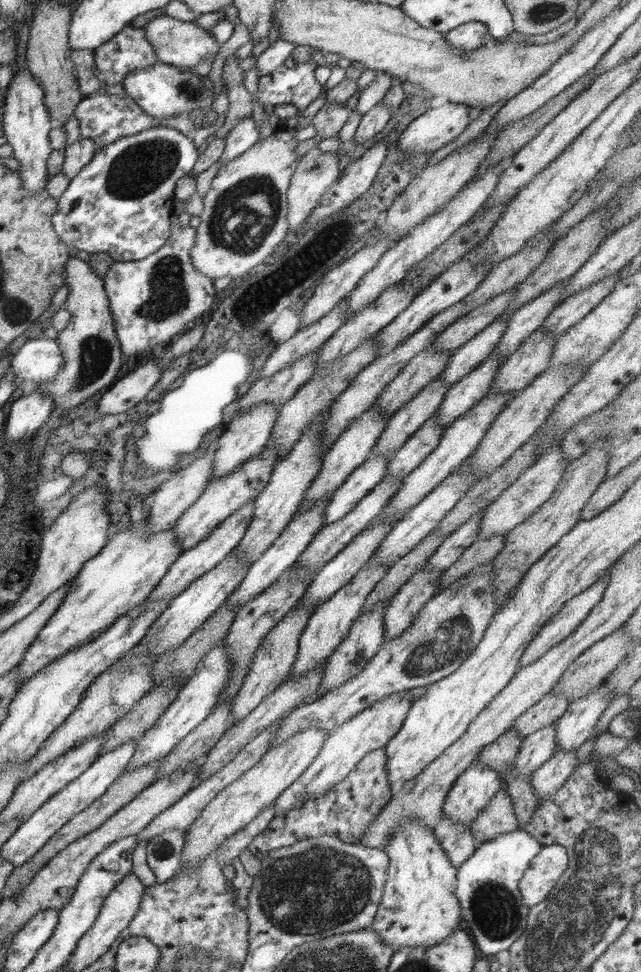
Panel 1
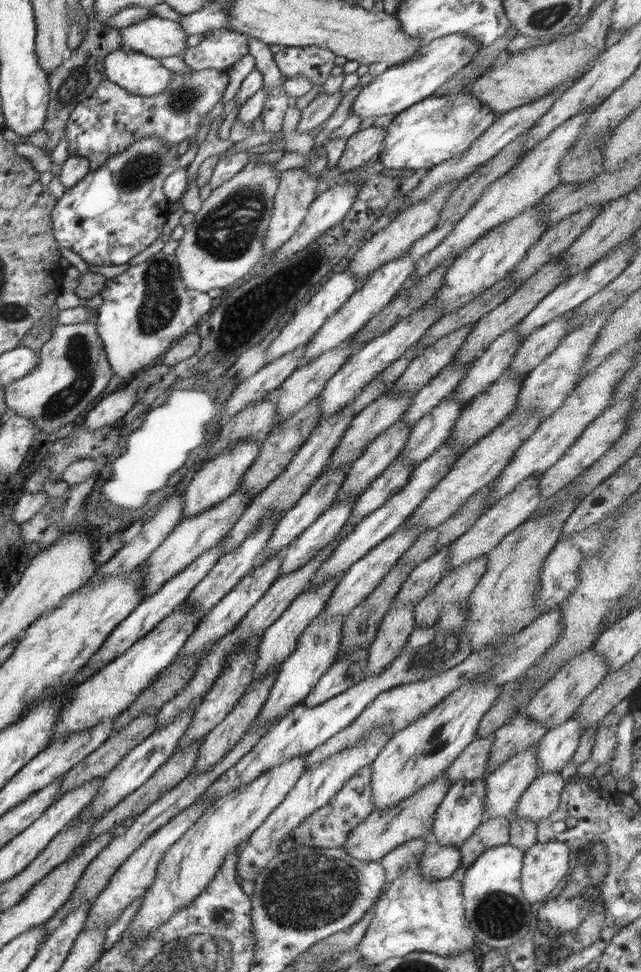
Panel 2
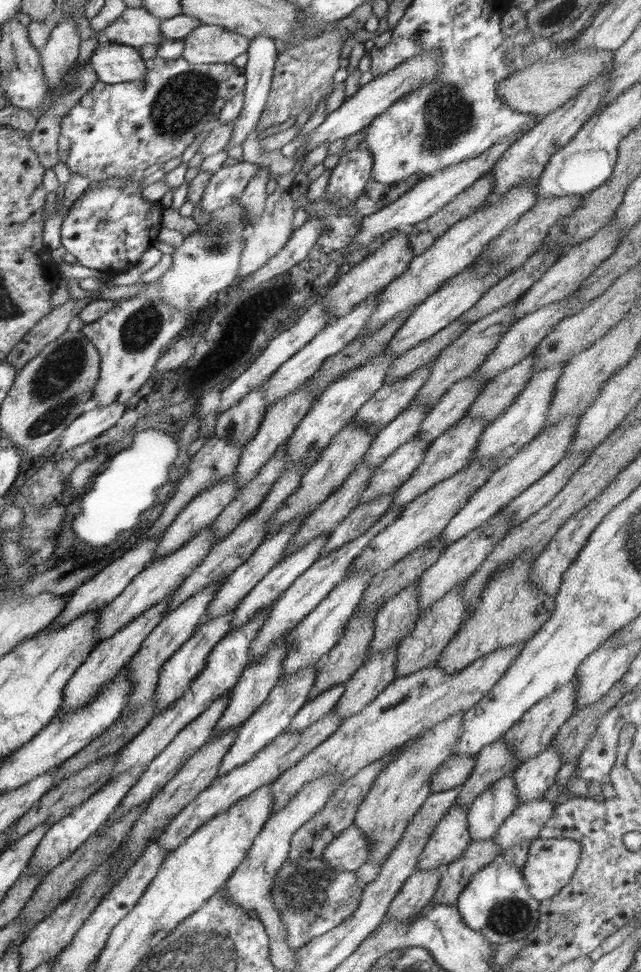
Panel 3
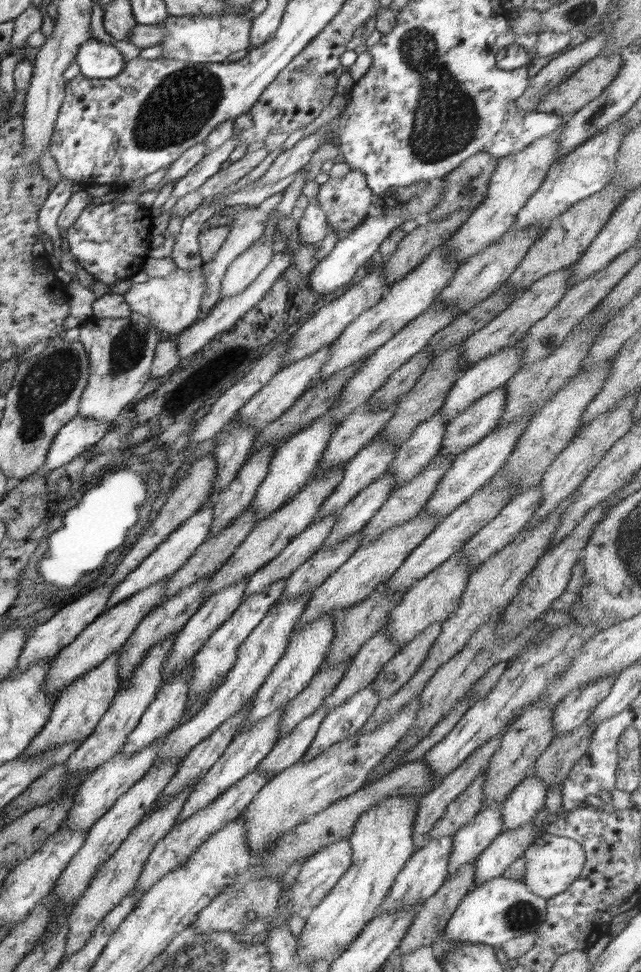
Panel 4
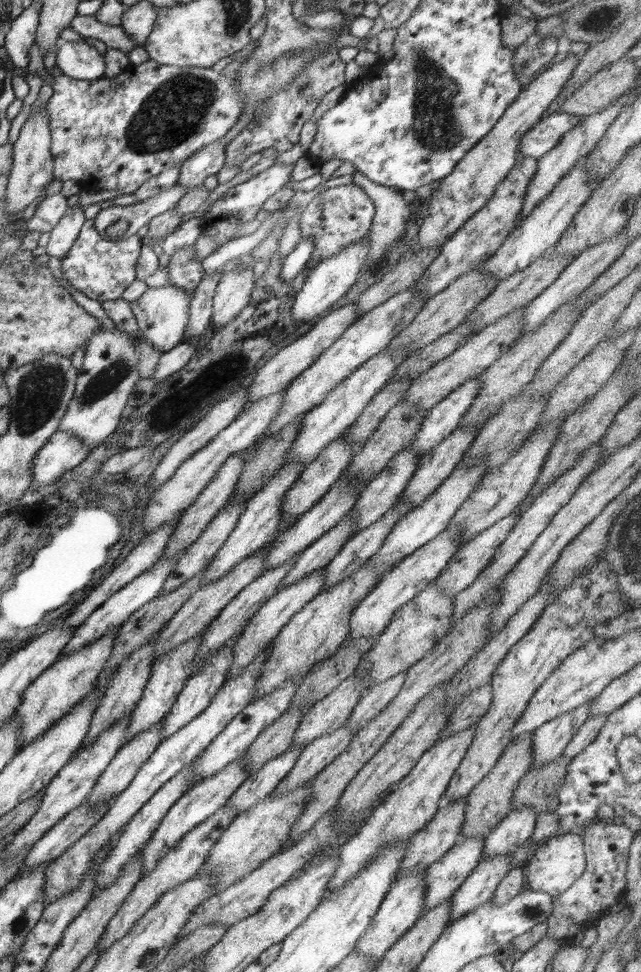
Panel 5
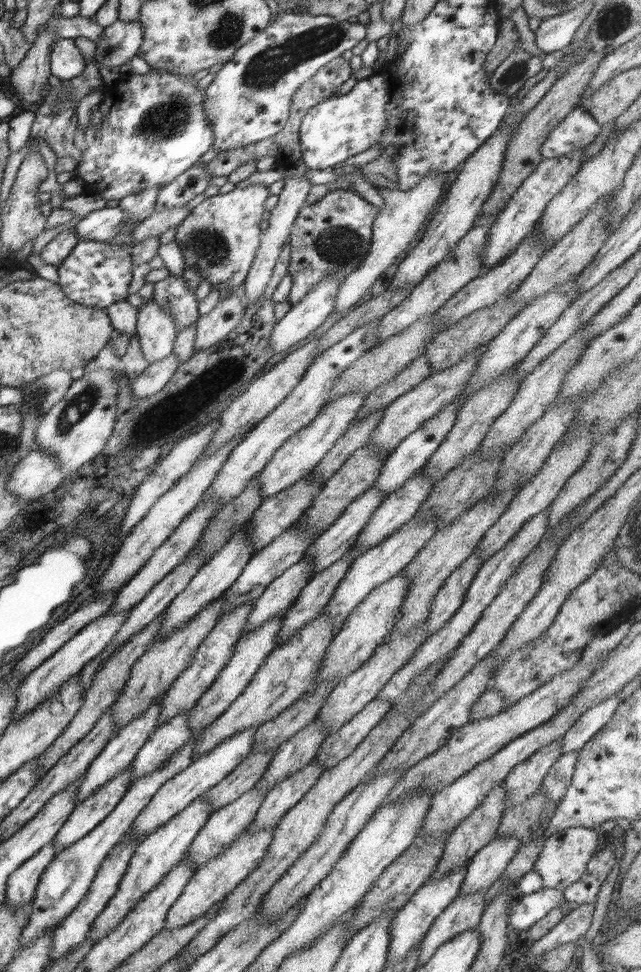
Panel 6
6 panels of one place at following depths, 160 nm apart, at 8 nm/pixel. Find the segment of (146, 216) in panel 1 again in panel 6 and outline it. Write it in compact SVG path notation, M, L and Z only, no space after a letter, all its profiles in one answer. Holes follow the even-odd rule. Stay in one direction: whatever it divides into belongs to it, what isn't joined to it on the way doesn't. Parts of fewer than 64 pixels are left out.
M79 240L72 252L57 268L58 284L66 296L92 308L105 309L111 304L124 301L129 296L132 282L130 245L109 245L105 241Z

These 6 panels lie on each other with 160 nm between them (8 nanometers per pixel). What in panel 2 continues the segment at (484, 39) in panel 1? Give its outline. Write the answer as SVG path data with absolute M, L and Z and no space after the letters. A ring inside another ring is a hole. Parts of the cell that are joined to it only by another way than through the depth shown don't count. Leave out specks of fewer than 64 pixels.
M449 35L432 40L410 60L388 68L362 89L352 102L352 115L358 115L362 121L368 117L381 117L387 114L398 115L408 108L432 96L442 84L448 82L456 72L466 67L477 55L478 43L468 35Z

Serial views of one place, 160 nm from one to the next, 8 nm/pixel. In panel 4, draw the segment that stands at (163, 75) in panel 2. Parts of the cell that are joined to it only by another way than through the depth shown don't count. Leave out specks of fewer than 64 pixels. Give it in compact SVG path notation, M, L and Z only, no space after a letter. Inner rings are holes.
M94 38L78 48L75 61L87 78L116 78L126 64L116 47Z

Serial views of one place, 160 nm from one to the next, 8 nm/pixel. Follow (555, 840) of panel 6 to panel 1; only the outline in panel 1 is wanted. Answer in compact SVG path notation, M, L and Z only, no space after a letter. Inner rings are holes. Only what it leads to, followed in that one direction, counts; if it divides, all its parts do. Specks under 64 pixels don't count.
M559 844L543 845L519 880L519 891L526 906L532 908L540 904L552 892L568 867L566 848Z

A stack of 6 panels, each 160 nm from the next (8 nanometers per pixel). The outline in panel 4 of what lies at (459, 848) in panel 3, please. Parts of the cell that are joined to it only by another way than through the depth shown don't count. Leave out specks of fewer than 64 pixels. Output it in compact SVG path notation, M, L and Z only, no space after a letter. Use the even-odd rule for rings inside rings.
M441 836L436 840L425 843L422 848L416 850L410 860L406 862L404 868L398 873L389 893L381 902L381 912L403 910L409 904L425 904L426 899L438 892L447 876L447 864L452 850L452 843L452 836Z

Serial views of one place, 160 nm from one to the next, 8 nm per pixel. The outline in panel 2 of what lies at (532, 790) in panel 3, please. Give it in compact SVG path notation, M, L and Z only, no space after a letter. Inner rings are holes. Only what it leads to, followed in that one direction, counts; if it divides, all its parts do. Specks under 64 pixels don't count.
M573 717L564 724L548 730L537 743L537 776L545 772L558 772L573 760L581 736L579 720Z

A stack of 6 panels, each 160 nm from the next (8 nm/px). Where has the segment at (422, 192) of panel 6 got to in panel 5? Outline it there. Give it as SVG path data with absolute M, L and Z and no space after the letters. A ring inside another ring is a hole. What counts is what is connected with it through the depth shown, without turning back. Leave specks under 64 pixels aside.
M354 171L352 184L360 187L372 202L376 205L376 212L371 224L369 235L369 245L367 246L367 259L363 262L361 268L361 274L366 270L370 270L375 263L382 260L382 257L386 255L386 252L394 246L404 233L406 232L406 226L408 226L408 220L412 216L412 203L413 194L408 194L402 191L398 191L396 188L388 188L382 186L382 184L375 184L372 180L368 180L367 176L364 176L361 172Z

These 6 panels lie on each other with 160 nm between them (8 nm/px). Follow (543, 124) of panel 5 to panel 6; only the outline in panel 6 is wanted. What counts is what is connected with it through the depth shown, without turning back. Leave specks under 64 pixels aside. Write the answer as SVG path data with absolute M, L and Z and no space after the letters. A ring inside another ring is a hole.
M577 108L550 132L541 146L541 153L546 159L560 158L577 148L592 144L600 132L602 125L586 113L586 110Z

